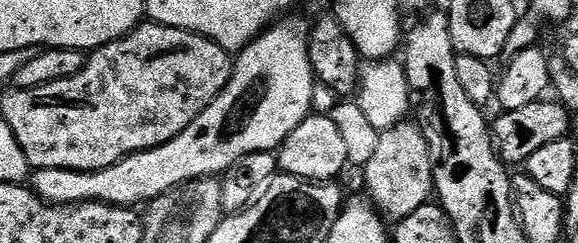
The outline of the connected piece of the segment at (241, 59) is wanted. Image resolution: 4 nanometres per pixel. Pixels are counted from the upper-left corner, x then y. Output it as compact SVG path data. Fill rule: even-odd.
M285 16L273 23L268 30L263 31L251 45L245 47L236 55L233 64L233 74L229 78L229 83L217 93L217 98L207 108L203 108L203 112L199 112L199 116L195 116L195 120L191 120L191 124L187 128L183 128L183 132L179 132L179 136L175 136L167 144L163 144L154 150L144 150L138 154L132 154L130 158L124 158L122 162L117 162L111 168L106 170L64 170L63 168L47 168L46 170L38 170L32 175L31 186L35 193L44 198L45 201L54 204L72 204L74 202L108 202L110 206L128 206L130 208L140 207L142 204L148 204L153 199L158 198L163 192L167 192L176 186L182 186L184 182L190 182L196 178L212 178L214 176L224 175L226 170L231 168L231 164L235 164L243 156L251 156L251 152L273 152L281 147L287 140L287 136L291 136L291 132L295 132L295 128L299 128L299 124L303 124L305 118L310 117L313 106L313 86L315 87L315 75L313 73L313 65L309 59L309 32L310 27L307 22L301 18L289 18L293 16Z

